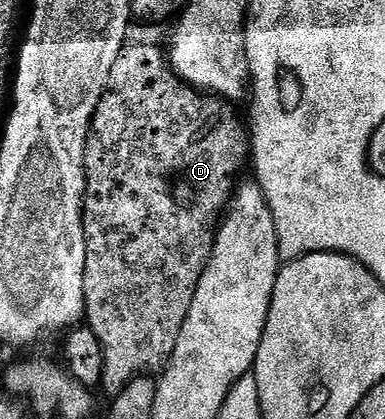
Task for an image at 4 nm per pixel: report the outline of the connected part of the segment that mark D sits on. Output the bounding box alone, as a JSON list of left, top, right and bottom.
[83,45,249,396]

